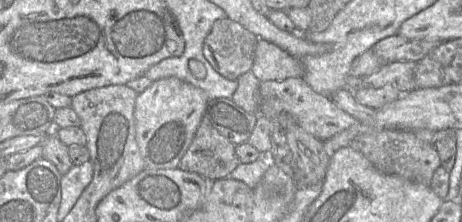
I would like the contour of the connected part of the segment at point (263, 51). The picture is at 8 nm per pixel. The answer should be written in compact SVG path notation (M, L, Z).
M258 39L251 72L260 81L298 78L304 74L300 58L295 58L277 45Z

